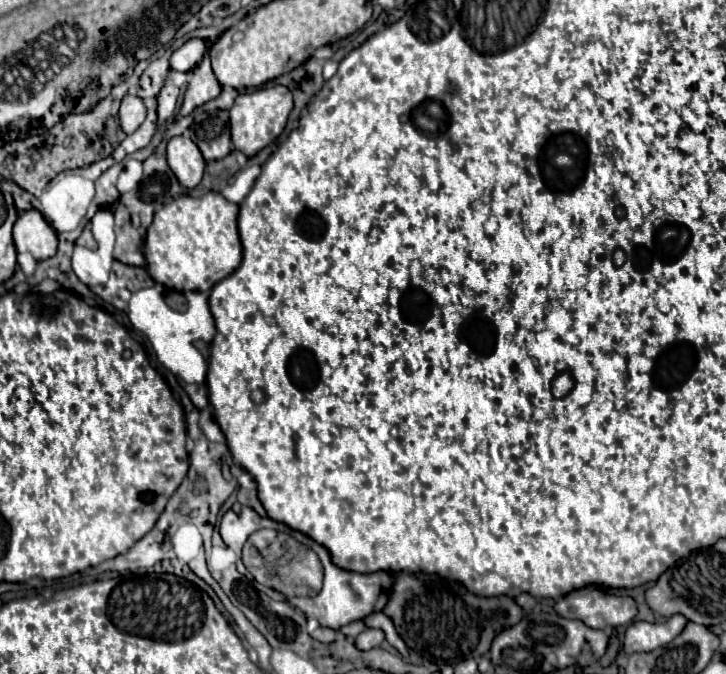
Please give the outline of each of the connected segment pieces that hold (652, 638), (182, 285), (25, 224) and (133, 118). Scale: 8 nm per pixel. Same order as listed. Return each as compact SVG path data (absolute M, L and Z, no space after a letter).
M673 616L661 624L651 624L651 622L633 622L623 640L623 652L633 654L633 652L651 652L665 642L671 642L685 626L687 618L685 616Z
M207 192L203 198L191 198L191 196L181 196L169 204L165 204L161 210L155 212L153 224L147 228L145 236L145 260L147 260L147 270L153 276L155 282L177 290L177 292L187 292L187 290L211 290L213 284L229 276L241 262L241 242L239 242L239 232L237 232L237 212L239 206L231 204L217 192Z
M37 210L23 212L13 226L17 252L29 252L35 260L47 260L57 252L57 232Z
M127 94L121 102L121 110L119 110L119 120L121 120L121 128L127 134L133 134L145 120L147 116L147 106L143 102L143 98L139 98L137 94Z

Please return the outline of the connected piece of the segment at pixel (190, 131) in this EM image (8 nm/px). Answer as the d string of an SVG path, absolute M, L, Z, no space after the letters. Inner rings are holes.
M201 106L193 110L191 114L193 124L183 132L183 136L191 138L199 146L207 162L225 158L233 150L227 114L229 112L223 112L217 108L207 110L207 106Z

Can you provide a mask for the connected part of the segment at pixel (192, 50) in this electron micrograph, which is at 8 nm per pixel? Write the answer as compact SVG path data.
M191 38L173 52L171 68L179 70L179 72L191 72L201 62L201 56L203 56L201 38Z

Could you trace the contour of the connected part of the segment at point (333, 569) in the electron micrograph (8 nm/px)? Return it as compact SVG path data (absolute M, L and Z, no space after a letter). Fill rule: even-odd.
M309 540L309 548L317 552L325 578L323 578L323 588L315 598L295 598L295 606L301 608L307 616L315 618L321 626L331 628L331 630L339 630L345 624L351 624L355 620L363 620L365 616L373 614L373 612L381 612L385 602L389 600L387 592L391 594L391 586L393 586L393 578L387 572L373 572L373 574L359 574L359 572L347 572L337 568L331 558L329 552L319 546L317 542Z

